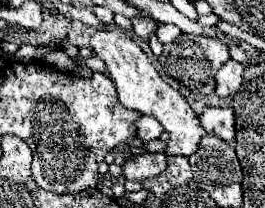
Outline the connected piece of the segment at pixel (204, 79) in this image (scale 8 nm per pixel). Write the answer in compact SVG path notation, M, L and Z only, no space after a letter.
M181 33L173 43L167 43L163 47L159 63L161 63L161 71L171 79L175 79L183 89L207 97L215 91L215 75L227 59L229 59L229 47L223 41L213 37L195 37Z

